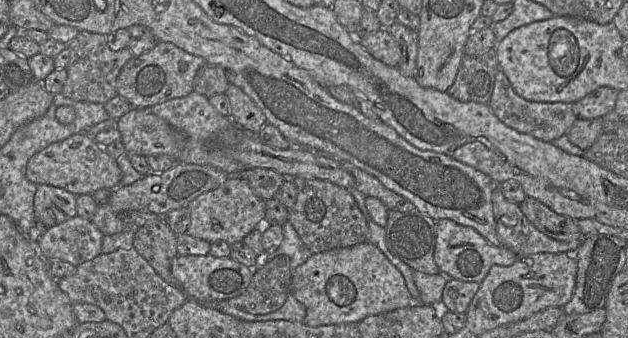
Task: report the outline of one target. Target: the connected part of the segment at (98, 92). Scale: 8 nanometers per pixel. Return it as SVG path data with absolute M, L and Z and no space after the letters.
M79 31L78 35L67 43L70 60L66 67L67 80L61 93L74 101L105 104L116 92L116 80L122 67L133 57L126 47L118 51L111 50L106 35Z

